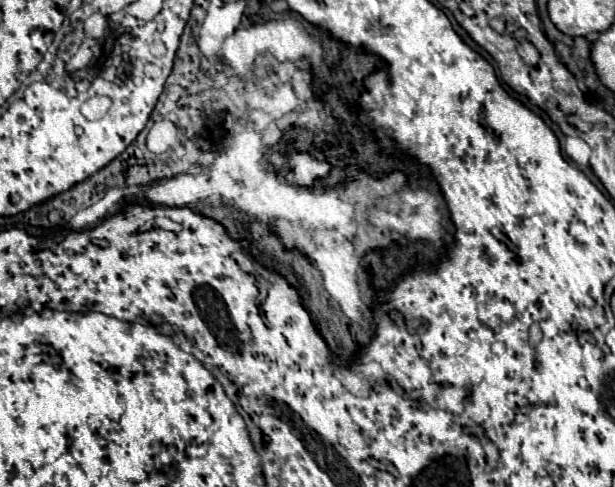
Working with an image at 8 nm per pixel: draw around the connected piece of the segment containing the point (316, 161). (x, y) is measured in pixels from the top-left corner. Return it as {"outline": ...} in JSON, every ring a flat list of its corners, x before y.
{"outline":[[290,152,288,164,292,166,294,182,304,188,312,188,316,178,326,178,332,170,332,164,324,158,316,158,310,152]]}

